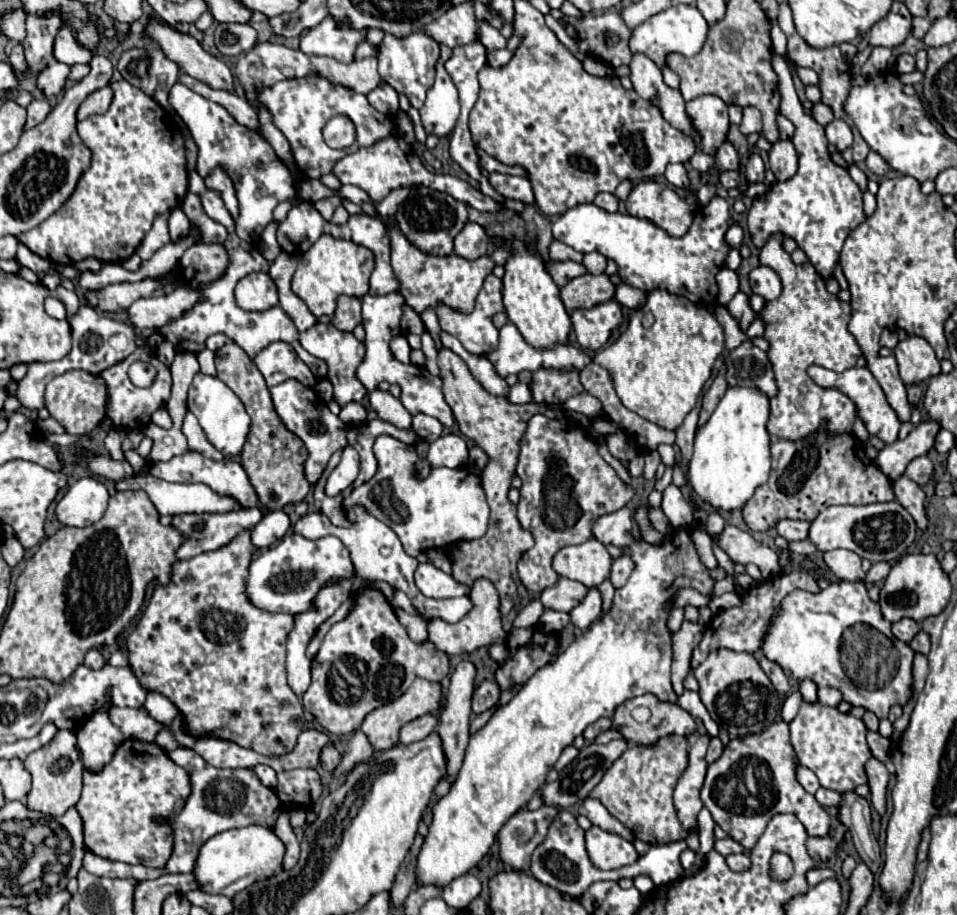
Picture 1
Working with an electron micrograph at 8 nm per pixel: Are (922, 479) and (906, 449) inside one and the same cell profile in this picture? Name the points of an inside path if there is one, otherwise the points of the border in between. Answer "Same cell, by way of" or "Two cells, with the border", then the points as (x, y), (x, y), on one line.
Two cells, with the border (904, 475), (905, 470), (907, 469), (907, 466), (909, 465), (909, 462), (911, 462), (911, 460), (914, 460), (919, 456), (927, 455)

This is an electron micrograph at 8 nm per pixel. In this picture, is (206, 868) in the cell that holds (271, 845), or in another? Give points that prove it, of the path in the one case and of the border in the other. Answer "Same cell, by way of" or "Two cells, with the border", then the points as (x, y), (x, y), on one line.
Same cell, by way of (239, 862)

